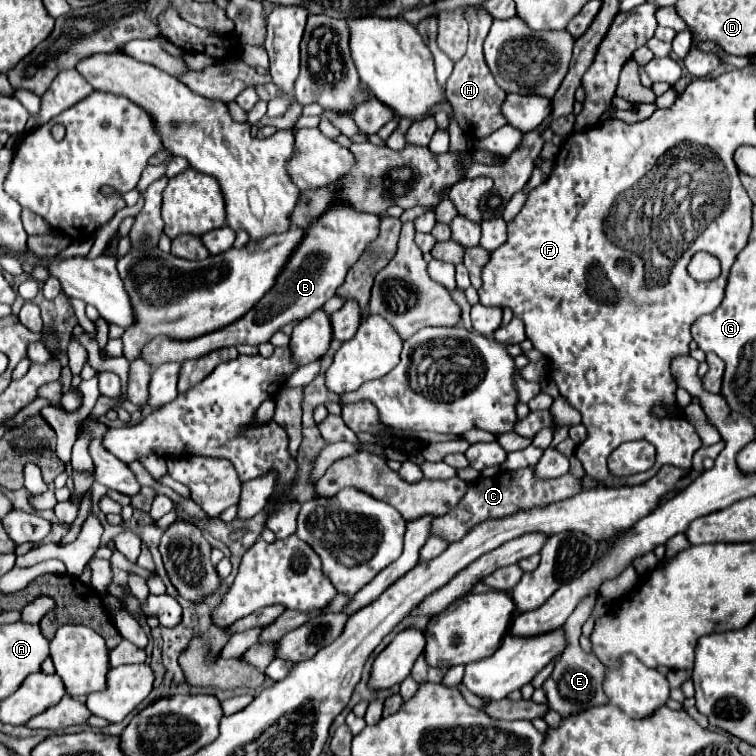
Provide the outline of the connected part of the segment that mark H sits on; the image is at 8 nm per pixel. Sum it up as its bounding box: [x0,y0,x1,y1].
[445,8,505,140]

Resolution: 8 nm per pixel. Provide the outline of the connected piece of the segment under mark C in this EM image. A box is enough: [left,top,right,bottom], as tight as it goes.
[431,466,583,544]

